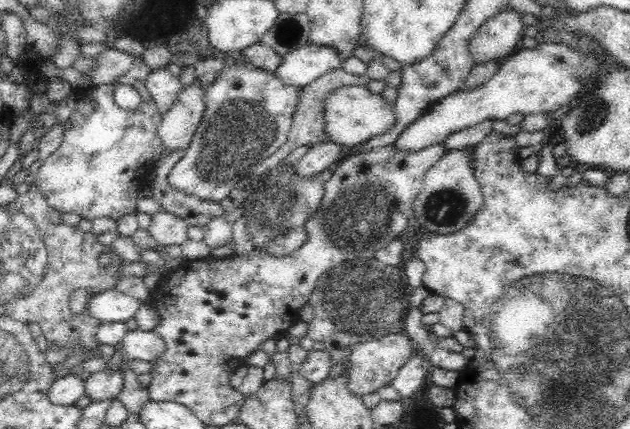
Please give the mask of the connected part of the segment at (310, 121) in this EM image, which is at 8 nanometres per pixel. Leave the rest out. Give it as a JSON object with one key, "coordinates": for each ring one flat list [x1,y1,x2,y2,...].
{"coordinates":[[342,67,336,69,336,71,330,71,330,73,324,73,316,81,305,85,300,89,298,93,298,103,294,107,294,113,292,113,292,125,288,129,288,135,286,141,270,157,262,159,260,163,249,167,248,171,244,171,243,180,241,184,246,181,252,181,257,176,260,176,264,171,273,169,274,166,279,165,285,157,288,157,294,149,302,147,302,145,312,146,320,141,323,141,324,135,324,112,322,112,322,105,324,105,324,99,328,97,330,91,334,91,336,87,342,87,342,85,361,85,368,81,368,76,354,76,354,74,344,73]]}

